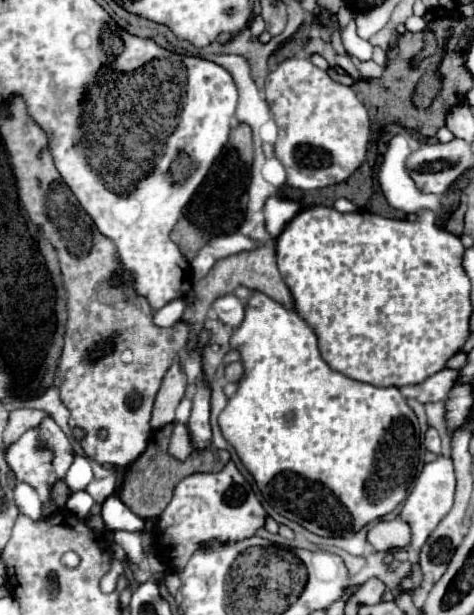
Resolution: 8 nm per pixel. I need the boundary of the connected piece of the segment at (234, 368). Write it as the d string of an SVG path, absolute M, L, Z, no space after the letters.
M240 361L230 363L224 371L224 377L226 377L226 381L240 381L244 377L244 365Z

